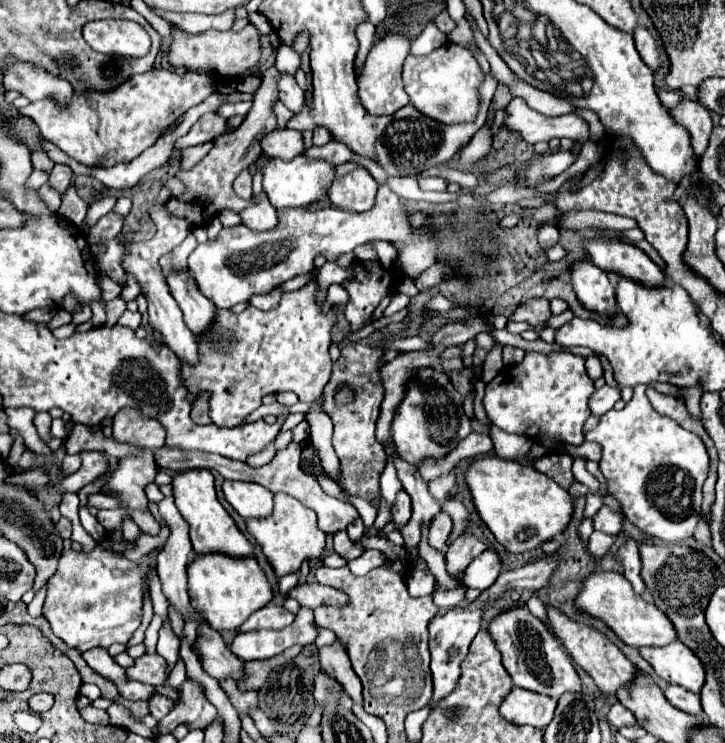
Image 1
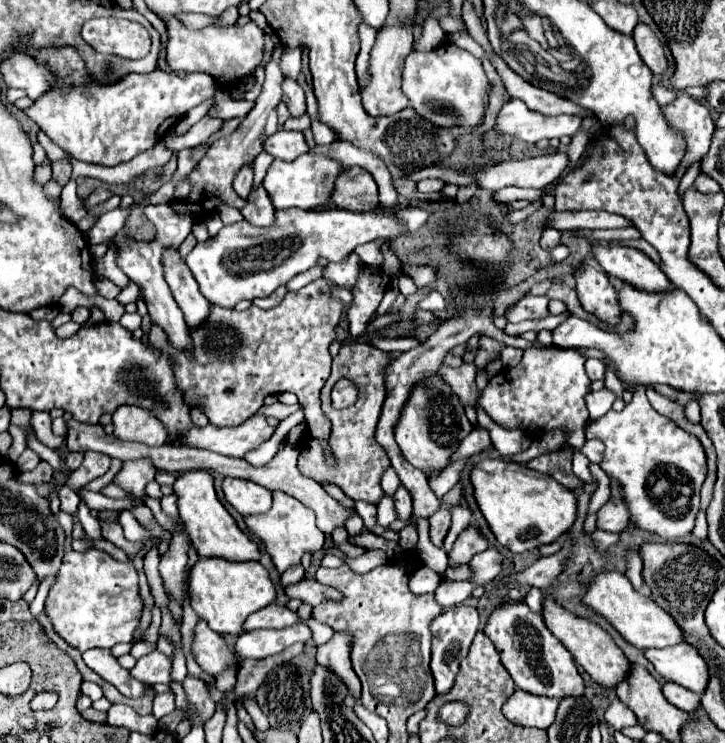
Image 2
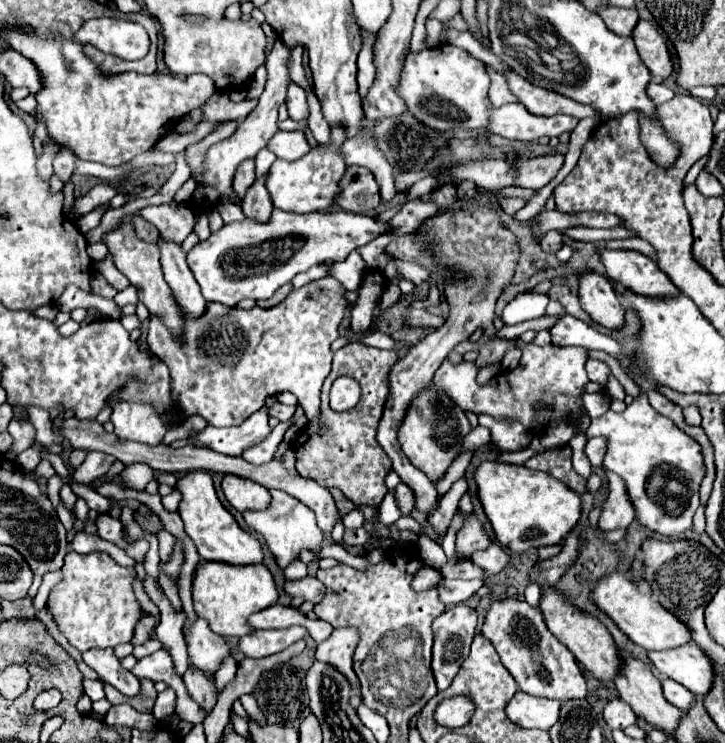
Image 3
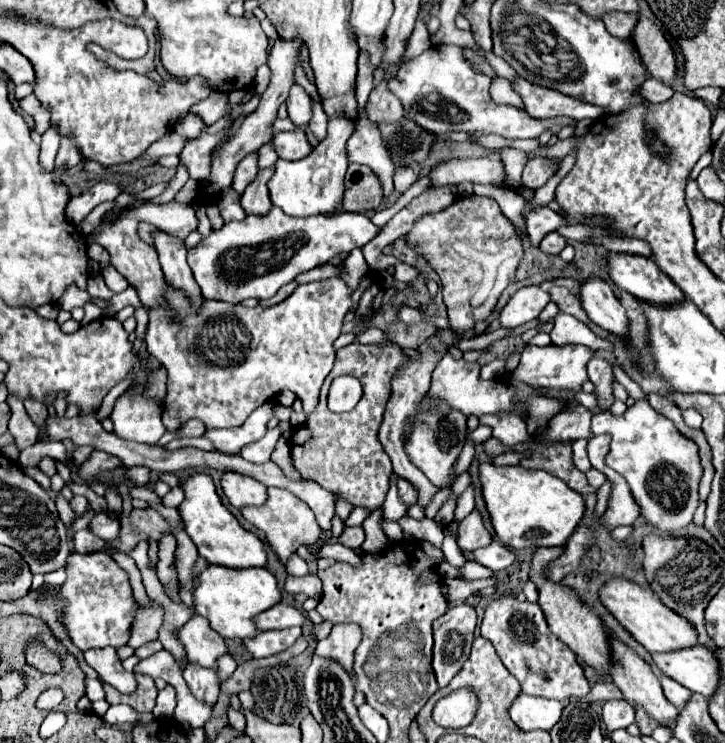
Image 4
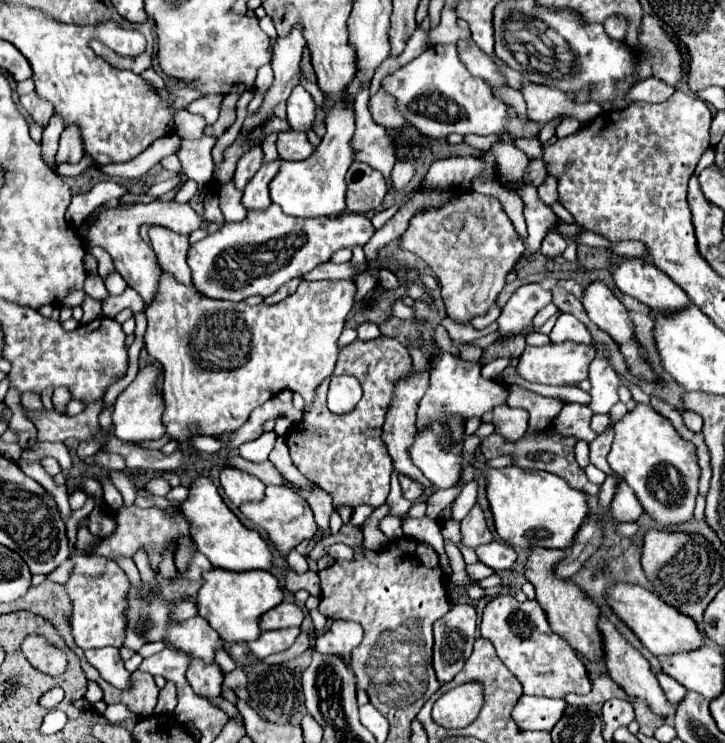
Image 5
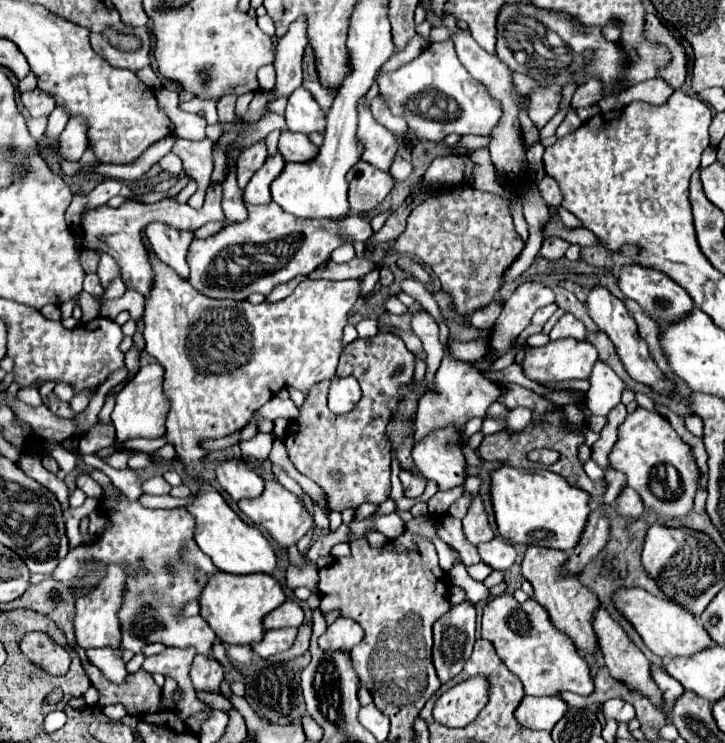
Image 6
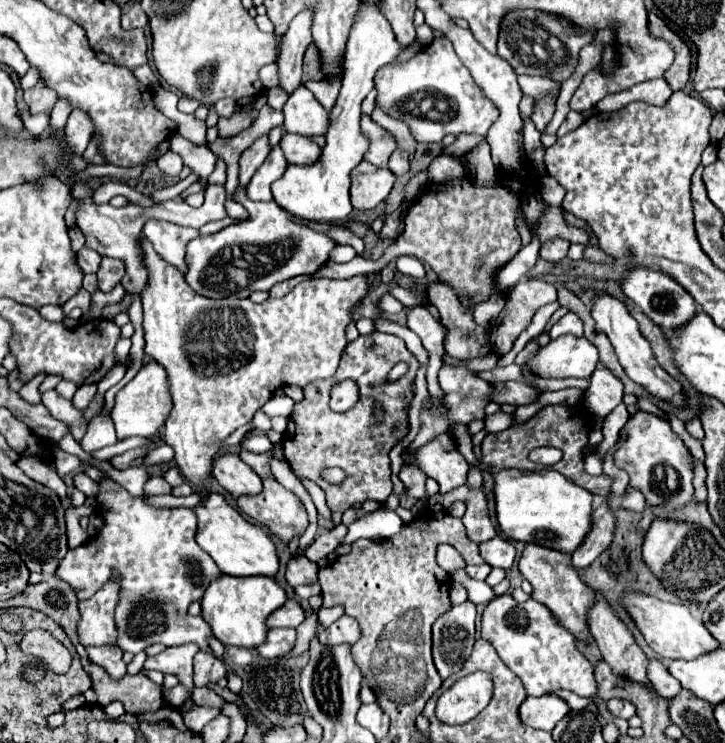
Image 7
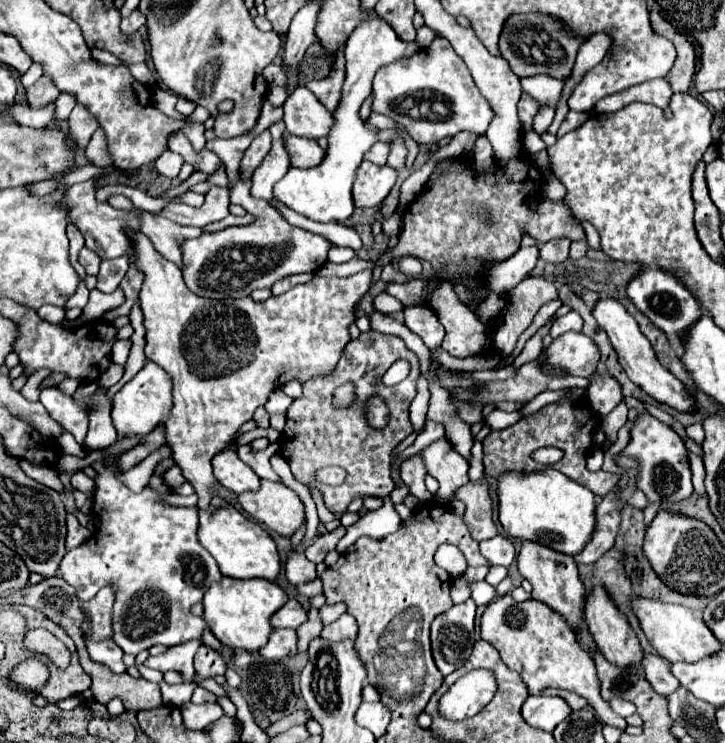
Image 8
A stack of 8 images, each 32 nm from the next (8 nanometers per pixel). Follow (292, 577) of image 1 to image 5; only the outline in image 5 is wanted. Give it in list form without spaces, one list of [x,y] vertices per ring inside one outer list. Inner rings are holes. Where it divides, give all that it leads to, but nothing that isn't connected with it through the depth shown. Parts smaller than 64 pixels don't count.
[[[292,549],[287,556],[287,563],[289,568],[298,574],[302,574],[308,570],[306,558],[298,553],[296,549]]]

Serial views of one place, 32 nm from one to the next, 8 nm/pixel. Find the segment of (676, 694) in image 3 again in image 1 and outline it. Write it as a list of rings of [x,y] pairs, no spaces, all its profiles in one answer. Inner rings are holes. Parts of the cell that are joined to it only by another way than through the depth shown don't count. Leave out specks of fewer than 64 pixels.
[[[676,684],[668,686],[664,690],[664,696],[678,710],[684,710],[684,712],[694,714],[694,716],[702,712],[702,708],[700,708],[700,696],[694,694],[694,692],[690,692],[690,690],[686,690],[686,688],[682,688],[682,686],[676,686]]]

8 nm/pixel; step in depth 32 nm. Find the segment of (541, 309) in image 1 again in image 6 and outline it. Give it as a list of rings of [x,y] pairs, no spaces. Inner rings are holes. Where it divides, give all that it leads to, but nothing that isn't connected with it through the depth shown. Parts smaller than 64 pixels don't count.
[[[530,280],[522,282],[514,294],[506,300],[502,314],[498,316],[492,334],[490,334],[490,346],[498,352],[504,352],[510,348],[510,344],[518,338],[518,334],[528,326],[532,314],[554,302],[554,290],[548,288],[542,282]]]

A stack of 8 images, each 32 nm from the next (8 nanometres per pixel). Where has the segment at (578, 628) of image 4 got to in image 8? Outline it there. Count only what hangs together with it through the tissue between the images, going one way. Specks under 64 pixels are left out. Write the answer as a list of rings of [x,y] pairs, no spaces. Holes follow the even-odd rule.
[[[522,542],[520,554],[518,554],[518,570],[532,584],[532,588],[534,588],[532,598],[552,606],[556,612],[566,616],[566,620],[572,622],[572,626],[576,630],[588,590],[584,588],[584,584],[578,578],[578,568],[576,568],[574,558],[554,552],[554,550],[542,546],[542,544],[536,544],[536,542]]]

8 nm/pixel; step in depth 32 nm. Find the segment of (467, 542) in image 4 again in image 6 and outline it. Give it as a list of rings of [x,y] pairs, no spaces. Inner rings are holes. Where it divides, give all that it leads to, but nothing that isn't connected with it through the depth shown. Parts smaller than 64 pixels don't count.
[[[476,494],[472,498],[472,504],[470,504],[470,508],[468,508],[468,512],[462,520],[462,526],[466,539],[470,540],[472,544],[488,542],[488,540],[494,538],[494,532],[490,528],[490,522],[488,522],[480,494]]]

